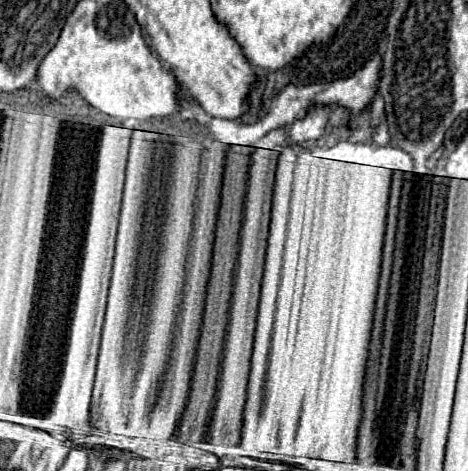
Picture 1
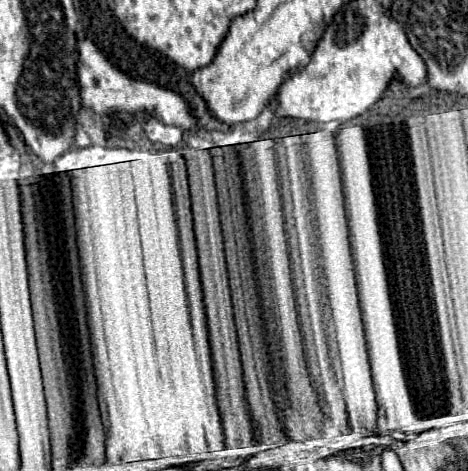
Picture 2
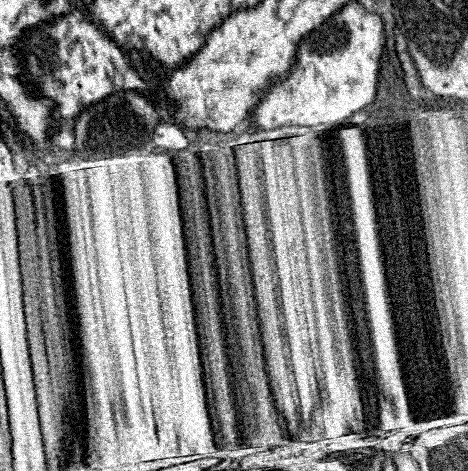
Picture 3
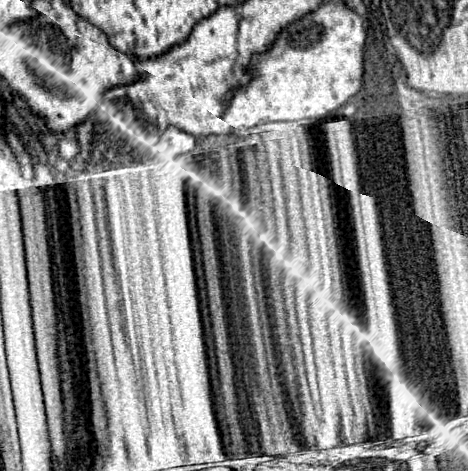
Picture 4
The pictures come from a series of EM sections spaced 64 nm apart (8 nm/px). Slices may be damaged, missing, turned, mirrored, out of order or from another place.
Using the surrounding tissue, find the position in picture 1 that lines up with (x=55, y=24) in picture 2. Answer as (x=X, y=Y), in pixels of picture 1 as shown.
(x=412, y=24)

